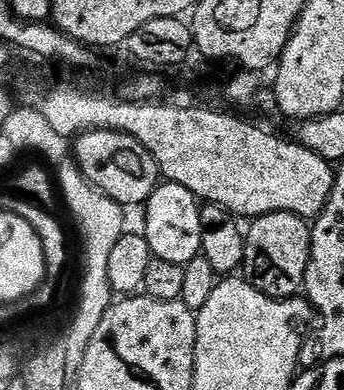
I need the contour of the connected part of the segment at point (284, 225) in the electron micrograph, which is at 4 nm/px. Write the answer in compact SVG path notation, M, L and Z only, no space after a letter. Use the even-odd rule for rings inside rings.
M269 213L254 220L245 231L242 278L271 299L290 299L303 291L305 269L311 256L308 220L293 213ZM248 227L251 227L248 229Z

